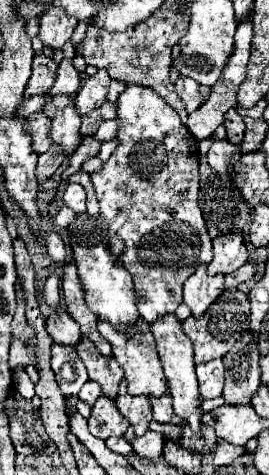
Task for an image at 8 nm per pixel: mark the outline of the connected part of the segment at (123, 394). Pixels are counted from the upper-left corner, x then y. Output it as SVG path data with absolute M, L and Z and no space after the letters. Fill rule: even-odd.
M126 381L120 383L118 397L116 397L116 407L122 413L122 417L126 417L130 421L136 435L144 435L148 431L148 425L152 421L150 399L148 397L132 397L132 395L128 395Z

